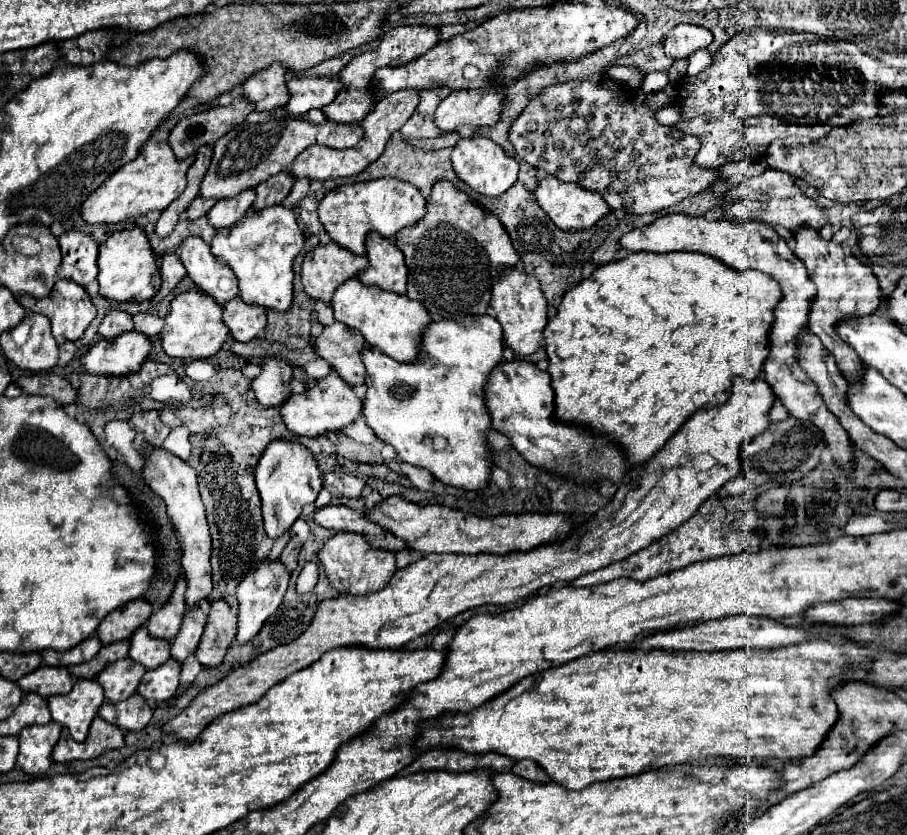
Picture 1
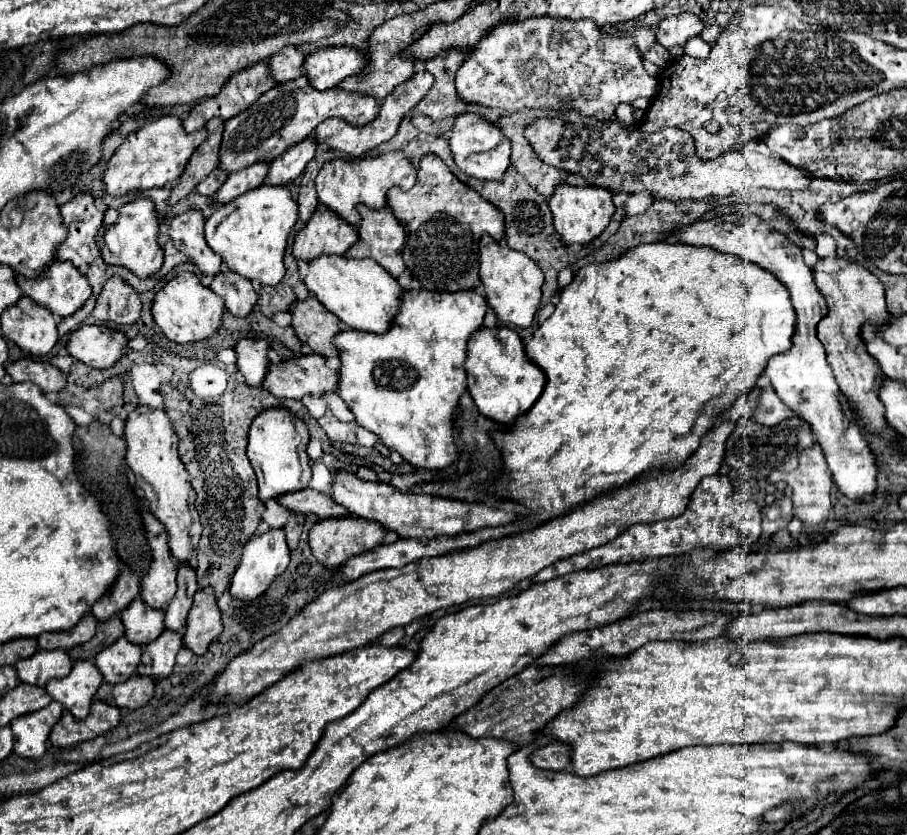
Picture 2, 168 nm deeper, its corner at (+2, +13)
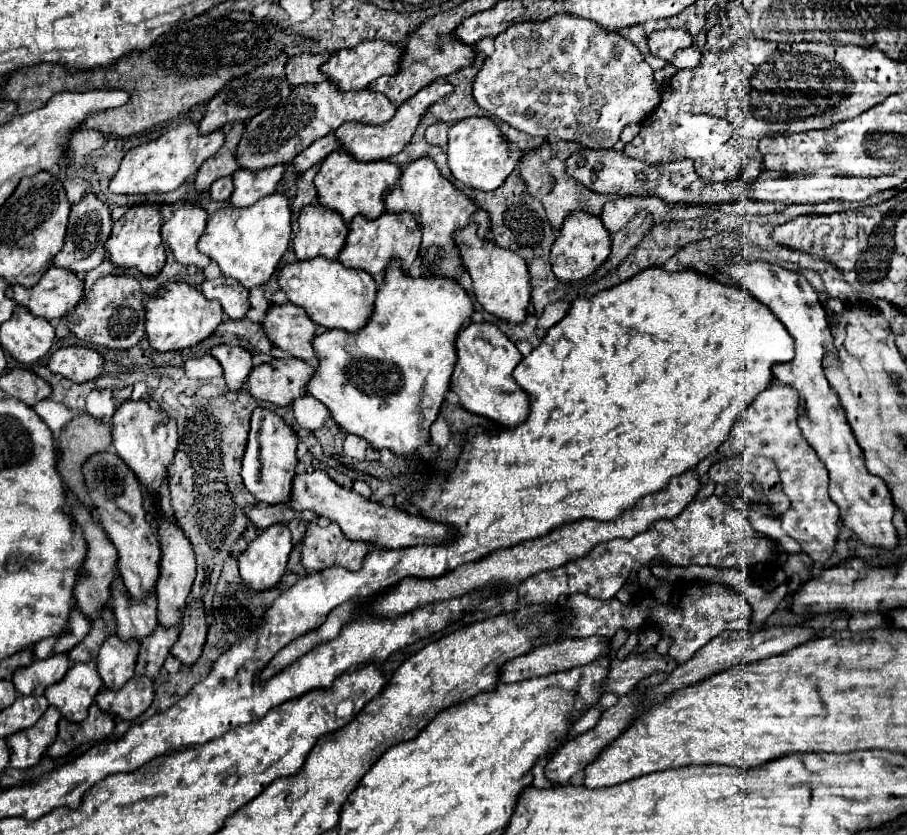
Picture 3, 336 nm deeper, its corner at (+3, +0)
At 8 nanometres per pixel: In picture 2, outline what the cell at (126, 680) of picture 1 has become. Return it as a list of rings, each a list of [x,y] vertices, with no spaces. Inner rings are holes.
[[[121,636],[117,642],[101,650],[95,658],[97,668],[101,670],[105,682],[119,684],[129,680],[141,660],[141,646],[131,644],[125,636]]]

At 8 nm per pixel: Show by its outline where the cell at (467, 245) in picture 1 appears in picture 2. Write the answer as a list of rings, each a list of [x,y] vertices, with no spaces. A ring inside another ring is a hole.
[[[425,154],[425,158],[419,160],[417,182],[411,190],[403,192],[399,188],[391,188],[387,192],[387,204],[409,232],[409,240],[403,248],[403,260],[413,274],[415,290],[457,292],[479,288],[477,244],[481,234],[489,234],[495,240],[505,236],[501,210],[457,180],[449,166],[445,166],[445,162],[441,162],[435,154]]]

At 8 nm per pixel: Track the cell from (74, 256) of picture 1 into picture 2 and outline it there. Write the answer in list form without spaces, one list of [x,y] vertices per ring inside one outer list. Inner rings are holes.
[[[91,192],[77,194],[61,206],[61,216],[69,234],[57,248],[57,260],[69,260],[77,268],[91,264],[99,256],[95,236],[103,226],[103,212],[95,208],[95,196]]]

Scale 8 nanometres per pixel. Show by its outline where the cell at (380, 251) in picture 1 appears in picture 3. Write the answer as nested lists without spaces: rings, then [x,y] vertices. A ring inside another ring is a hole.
[[[382,213],[382,217],[378,219],[364,219],[362,215],[356,215],[356,219],[352,219],[350,223],[350,233],[342,253],[338,255],[338,261],[344,267],[364,269],[370,275],[384,275],[386,269],[394,261],[398,261],[400,269],[408,273],[418,255],[418,247],[420,247],[420,227],[410,213]]]

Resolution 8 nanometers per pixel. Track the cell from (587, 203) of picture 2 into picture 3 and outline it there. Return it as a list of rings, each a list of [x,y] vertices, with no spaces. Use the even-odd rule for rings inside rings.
[[[574,211],[572,215],[568,215],[568,219],[564,219],[564,227],[560,227],[560,231],[556,233],[550,251],[550,263],[554,275],[560,281],[578,281],[582,277],[588,277],[598,265],[602,265],[608,255],[610,255],[610,233],[600,221],[600,217]]]

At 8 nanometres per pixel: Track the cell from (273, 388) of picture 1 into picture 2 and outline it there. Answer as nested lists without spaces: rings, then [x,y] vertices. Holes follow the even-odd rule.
[[[241,338],[233,346],[237,354],[237,370],[243,374],[245,384],[259,386],[261,378],[265,378],[265,370],[269,366],[267,348],[269,342],[263,338]]]

